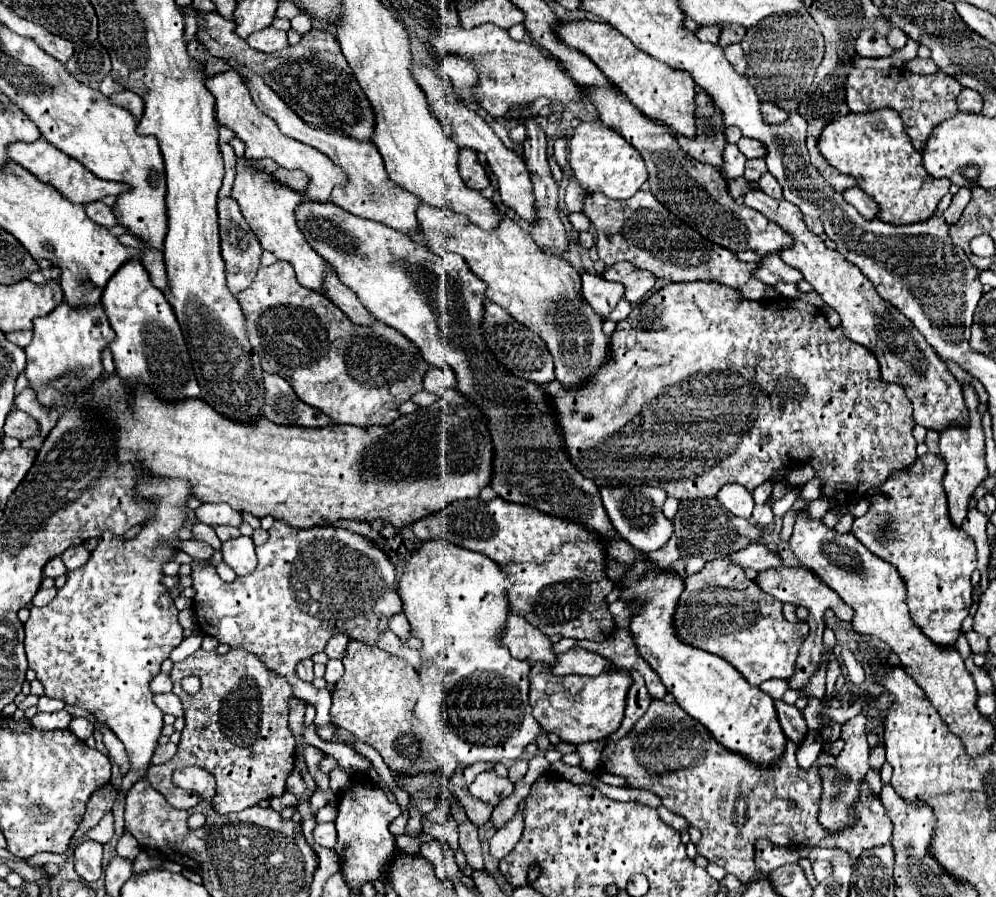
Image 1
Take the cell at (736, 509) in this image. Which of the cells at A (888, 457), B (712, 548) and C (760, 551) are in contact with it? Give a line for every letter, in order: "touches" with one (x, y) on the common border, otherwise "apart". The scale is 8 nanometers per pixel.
A: touches (734, 483)
B: touches (729, 511)
C: apart

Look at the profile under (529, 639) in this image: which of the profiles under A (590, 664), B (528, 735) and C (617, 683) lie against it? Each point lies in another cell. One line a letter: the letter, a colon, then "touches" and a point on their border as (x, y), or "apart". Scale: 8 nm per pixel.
A: touches (556, 660)
B: touches (506, 647)
C: touches (542, 663)

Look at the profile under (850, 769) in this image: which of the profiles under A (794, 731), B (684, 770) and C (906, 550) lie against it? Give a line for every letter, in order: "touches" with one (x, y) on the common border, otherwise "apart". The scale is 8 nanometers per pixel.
A: apart
B: touches (819, 802)
C: apart

